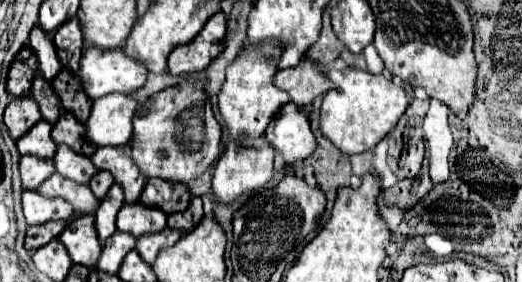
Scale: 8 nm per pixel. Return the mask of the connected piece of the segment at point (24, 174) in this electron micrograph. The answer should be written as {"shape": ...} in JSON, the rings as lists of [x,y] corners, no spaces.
{"shape":[[[25,155],[19,161],[19,171],[21,171],[21,187],[23,191],[35,191],[45,179],[49,179],[55,173],[53,161],[41,161],[33,159],[33,155]]]}

